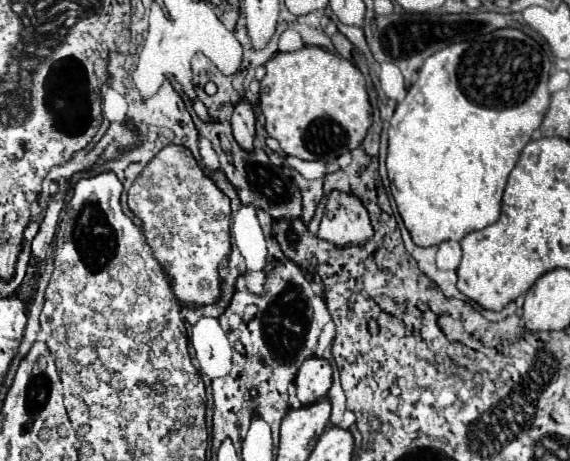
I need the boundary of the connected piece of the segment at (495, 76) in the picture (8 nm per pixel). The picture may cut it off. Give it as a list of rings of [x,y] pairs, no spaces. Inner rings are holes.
[[[515,28],[495,30],[495,38],[489,38],[489,42],[451,44],[425,60],[419,80],[395,108],[386,157],[391,194],[417,246],[437,246],[445,240],[459,242],[465,234],[483,230],[499,218],[507,176],[549,108],[549,70],[547,52]]]

